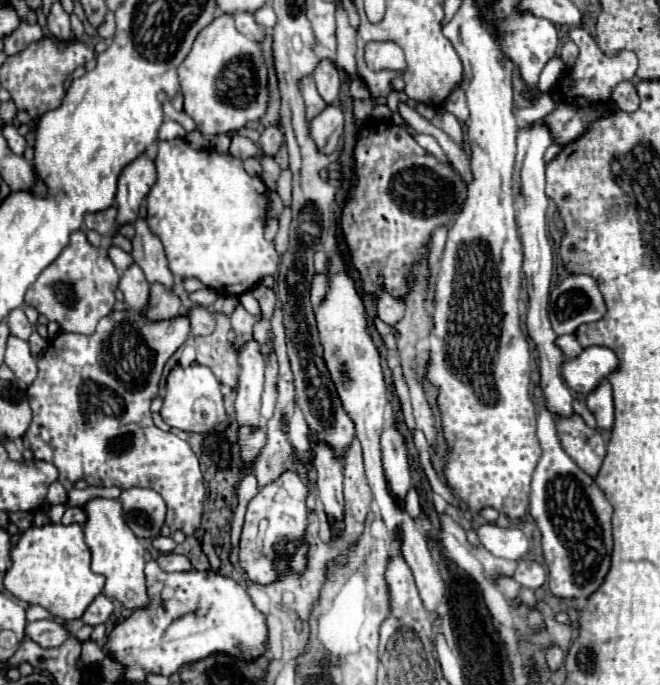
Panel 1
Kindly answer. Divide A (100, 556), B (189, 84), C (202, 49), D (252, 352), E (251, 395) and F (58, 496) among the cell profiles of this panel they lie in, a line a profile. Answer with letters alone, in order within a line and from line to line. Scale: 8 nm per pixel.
A
B C
D E
F

